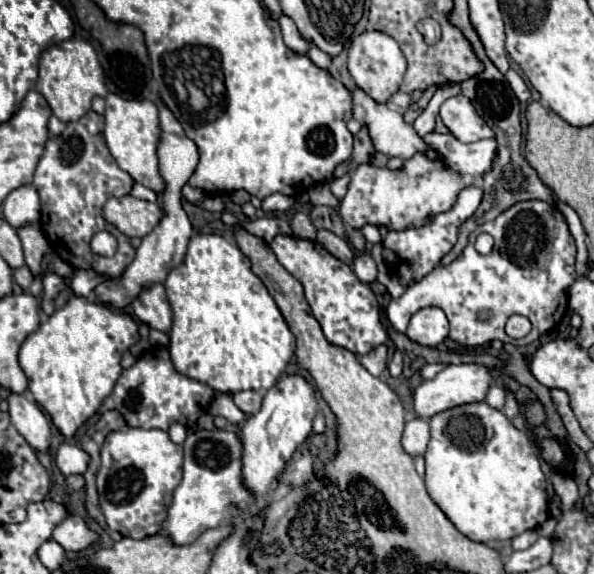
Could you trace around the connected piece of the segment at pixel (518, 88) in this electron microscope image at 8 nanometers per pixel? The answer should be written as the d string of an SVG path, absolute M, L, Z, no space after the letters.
M509 70L507 74L505 74L505 78L509 80L509 84L511 84L511 90L515 92L515 96L521 100L521 102L527 102L529 98L531 98L531 92L529 92L529 88L527 88L527 84L523 82L523 78L515 72L515 70Z

